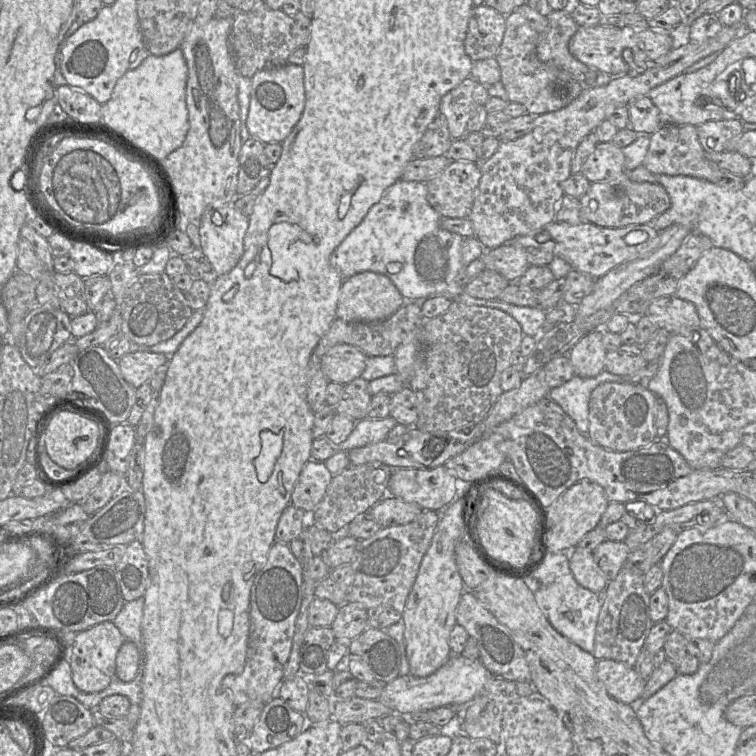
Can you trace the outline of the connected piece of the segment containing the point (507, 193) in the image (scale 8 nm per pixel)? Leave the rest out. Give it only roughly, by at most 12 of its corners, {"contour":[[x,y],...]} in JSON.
{"contour":[[744,30],[584,87],[479,162],[474,237],[488,250],[555,221],[580,142]]}

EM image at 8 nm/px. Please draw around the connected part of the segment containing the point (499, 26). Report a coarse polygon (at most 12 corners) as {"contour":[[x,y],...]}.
{"contour":[[474,6],[464,41],[473,62],[495,57],[505,15]]}

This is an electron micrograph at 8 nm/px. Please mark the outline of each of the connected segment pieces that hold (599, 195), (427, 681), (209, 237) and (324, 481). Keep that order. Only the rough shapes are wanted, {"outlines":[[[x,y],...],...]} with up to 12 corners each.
{"outlines":[[[626,173],[591,183],[582,222],[606,228],[649,224],[667,211],[663,186]],[[453,655],[428,677],[399,676],[378,700],[401,716],[465,707],[492,677]],[[232,204],[207,208],[201,251],[216,276],[244,253],[249,217]],[[312,458],[303,467],[291,505],[310,515],[333,475]]]}

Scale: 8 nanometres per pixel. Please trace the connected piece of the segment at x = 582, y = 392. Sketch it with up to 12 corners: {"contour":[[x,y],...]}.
{"contour":[[606,369],[594,378],[574,375],[548,397],[588,433],[589,398],[604,382],[630,382]]}

